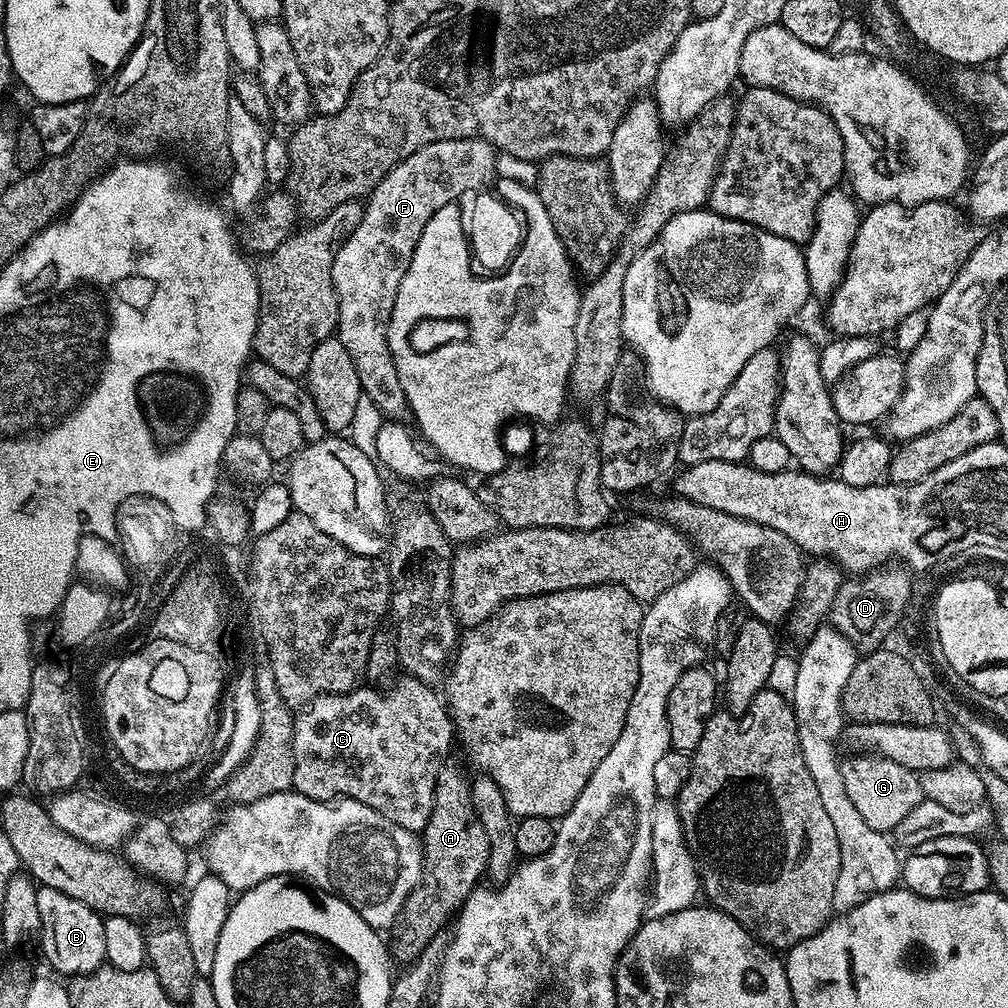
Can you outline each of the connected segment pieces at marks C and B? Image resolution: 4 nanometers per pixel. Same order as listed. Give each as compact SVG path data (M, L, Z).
M405 678L400 680L393 688L388 688L385 692L379 692L379 687L357 686L350 692L335 692L314 698L309 704L295 713L292 721L292 757L294 758L294 782L292 788L302 793L306 798L331 802L337 798L347 798L357 800L374 810L378 810L386 818L390 818L394 824L402 826L406 830L420 834L423 833L426 822L430 818L430 810L434 806L434 786L438 778L438 770L449 759L448 751L454 748L454 729L452 718L446 707L445 701L435 691L433 685L425 684L423 680L415 678Z
M37 887L38 918L40 926L38 937L44 947L44 956L56 973L64 978L85 976L105 963L106 930L104 916L90 906L78 902L78 898L70 898L70 894L62 894L62 890Z

